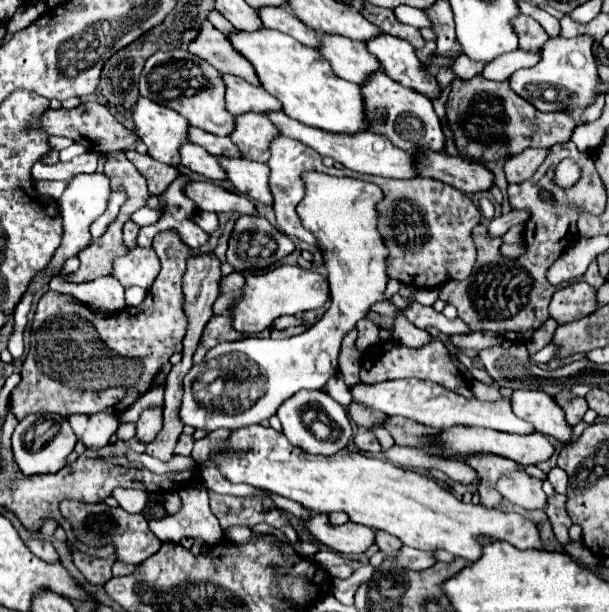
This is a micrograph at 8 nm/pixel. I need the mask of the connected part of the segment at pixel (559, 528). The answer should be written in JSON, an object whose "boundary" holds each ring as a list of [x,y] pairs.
{"boundary":[[[556,494],[548,500],[548,506],[546,506],[546,514],[550,518],[550,524],[554,528],[554,534],[558,538],[558,542],[564,546],[564,544],[570,544],[570,536],[568,536],[568,528],[572,526],[572,520],[568,516],[568,510],[566,510],[566,496],[562,494]]]}

